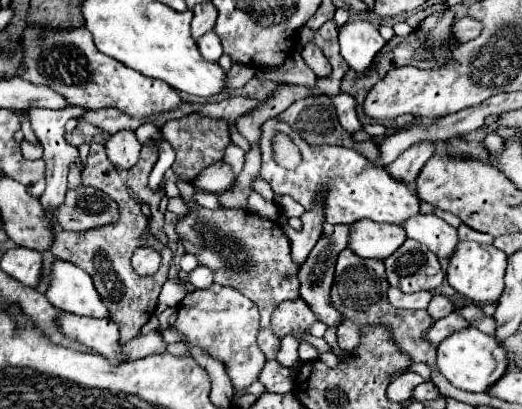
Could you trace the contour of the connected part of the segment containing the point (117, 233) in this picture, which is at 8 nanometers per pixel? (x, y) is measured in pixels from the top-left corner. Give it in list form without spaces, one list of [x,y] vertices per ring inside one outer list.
[[[97,143],[91,145],[89,157],[85,161],[85,169],[81,173],[81,183],[83,185],[91,185],[91,187],[101,189],[103,193],[111,195],[119,203],[121,217],[119,217],[117,225],[107,225],[107,227],[101,227],[101,229],[91,229],[91,231],[85,231],[85,233],[71,233],[71,231],[59,231],[59,233],[55,233],[55,239],[53,239],[53,245],[51,245],[51,253],[57,259],[75,263],[77,267],[85,269],[91,275],[93,285],[95,285],[101,301],[109,309],[109,319],[113,323],[117,323],[117,327],[119,327],[121,345],[125,345],[149,321],[151,313],[157,307],[159,291],[161,291],[163,283],[169,279],[167,271],[169,271],[169,263],[171,263],[171,249],[161,245],[151,235],[147,239],[145,247],[153,247],[153,249],[161,251],[161,257],[163,257],[161,269],[155,273],[155,277],[141,277],[141,275],[135,273],[135,269],[131,265],[131,255],[139,247],[141,233],[147,227],[147,217],[141,213],[139,201],[135,201],[127,193],[127,187],[121,181],[117,169],[109,163],[103,145],[97,145]]]

